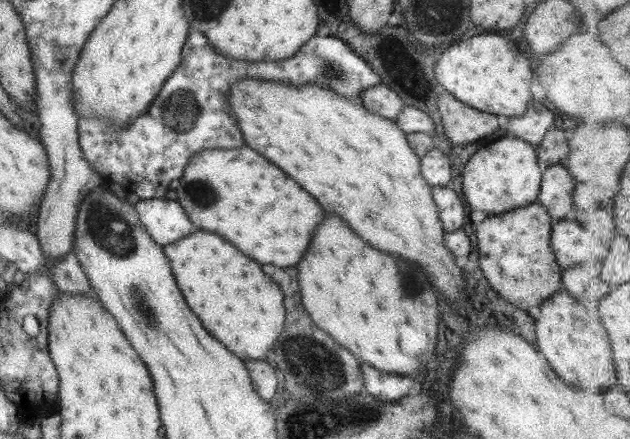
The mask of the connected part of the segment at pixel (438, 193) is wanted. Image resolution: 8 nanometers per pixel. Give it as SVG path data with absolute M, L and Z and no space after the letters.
M445 185L431 188L432 200L437 208L437 216L441 220L443 231L459 229L463 223L463 217L465 217L465 209L463 209L463 203L457 197L457 193Z

